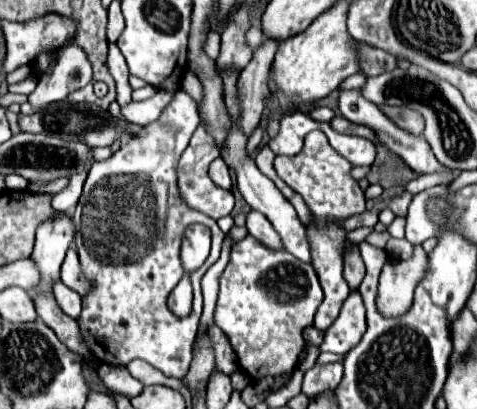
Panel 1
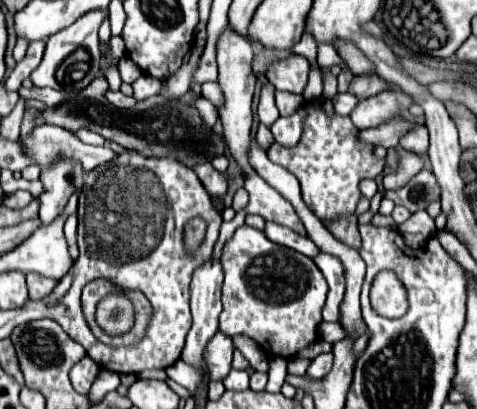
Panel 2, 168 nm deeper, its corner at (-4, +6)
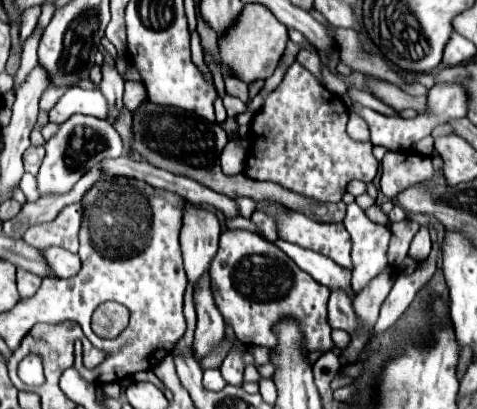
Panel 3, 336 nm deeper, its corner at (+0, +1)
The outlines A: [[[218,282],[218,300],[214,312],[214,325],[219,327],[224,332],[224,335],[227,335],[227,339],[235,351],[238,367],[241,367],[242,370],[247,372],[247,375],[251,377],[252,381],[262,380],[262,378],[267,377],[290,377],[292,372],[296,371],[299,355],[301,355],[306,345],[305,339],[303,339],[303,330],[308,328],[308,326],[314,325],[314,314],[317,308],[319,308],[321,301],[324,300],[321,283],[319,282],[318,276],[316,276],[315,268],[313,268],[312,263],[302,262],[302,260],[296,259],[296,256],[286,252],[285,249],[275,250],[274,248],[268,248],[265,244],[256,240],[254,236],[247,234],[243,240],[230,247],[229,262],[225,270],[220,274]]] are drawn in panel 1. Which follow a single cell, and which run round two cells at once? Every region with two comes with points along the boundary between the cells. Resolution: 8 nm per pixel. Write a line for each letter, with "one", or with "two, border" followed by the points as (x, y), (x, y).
A: one

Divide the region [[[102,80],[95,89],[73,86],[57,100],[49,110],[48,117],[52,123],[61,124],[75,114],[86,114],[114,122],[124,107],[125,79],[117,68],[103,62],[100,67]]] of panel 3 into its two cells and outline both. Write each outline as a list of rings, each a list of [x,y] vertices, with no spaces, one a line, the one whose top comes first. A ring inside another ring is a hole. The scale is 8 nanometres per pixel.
[[[105,61],[100,68],[102,71],[102,80],[98,85],[98,89],[100,89],[104,97],[107,98],[110,106],[108,120],[113,123],[118,119],[121,109],[124,107],[123,96],[125,79],[121,77],[117,68],[110,66]]]
[[[73,86],[57,100],[47,113],[52,123],[61,124],[75,114],[86,114],[108,120],[110,106],[101,90]]]

